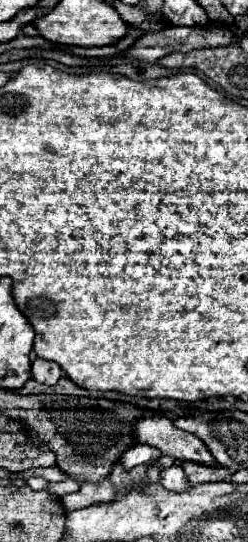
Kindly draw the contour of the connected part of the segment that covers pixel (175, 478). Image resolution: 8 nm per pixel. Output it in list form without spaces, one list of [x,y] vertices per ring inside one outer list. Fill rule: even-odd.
[[[171,466],[171,468],[165,468],[161,472],[161,484],[167,488],[167,490],[175,490],[175,492],[183,492],[187,490],[191,484],[183,472],[183,468],[179,466]]]

